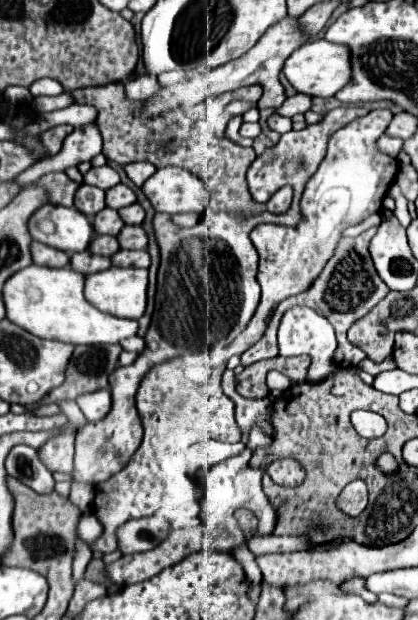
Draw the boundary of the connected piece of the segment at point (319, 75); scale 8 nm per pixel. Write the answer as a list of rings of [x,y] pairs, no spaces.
[[[313,38],[299,46],[285,62],[283,72],[287,80],[295,86],[297,92],[313,94],[313,96],[335,96],[341,88],[351,82],[351,50],[345,44],[335,44],[325,38]]]

